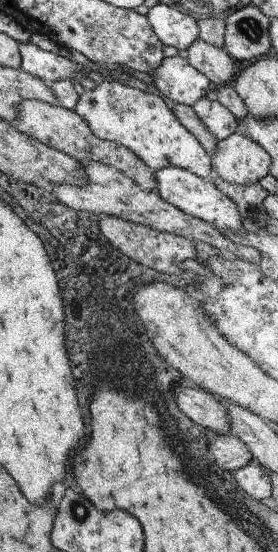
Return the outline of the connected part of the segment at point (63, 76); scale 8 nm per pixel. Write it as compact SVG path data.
M19 43L21 54L21 68L35 77L49 83L58 80L71 80L79 95L84 93L84 87L80 83L85 67L73 62L66 57L42 50L34 43Z

